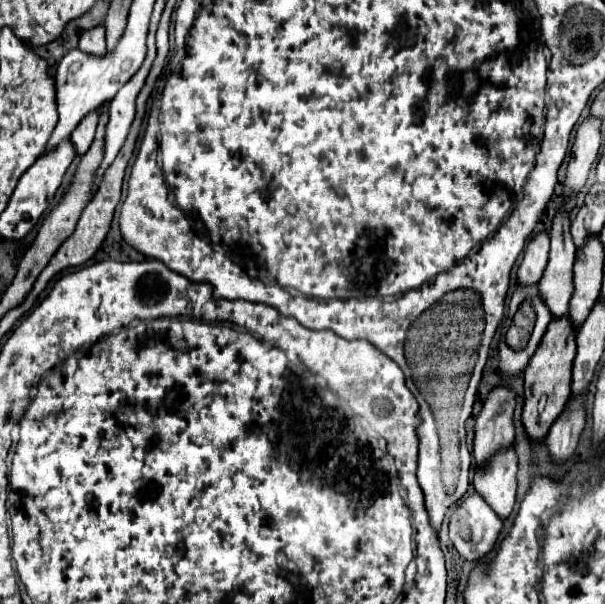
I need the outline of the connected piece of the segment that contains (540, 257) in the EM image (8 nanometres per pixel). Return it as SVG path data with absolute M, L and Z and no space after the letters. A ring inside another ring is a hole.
M541 230L533 240L527 244L517 278L521 284L533 284L541 280L541 274L547 266L547 254L549 254L549 232Z

